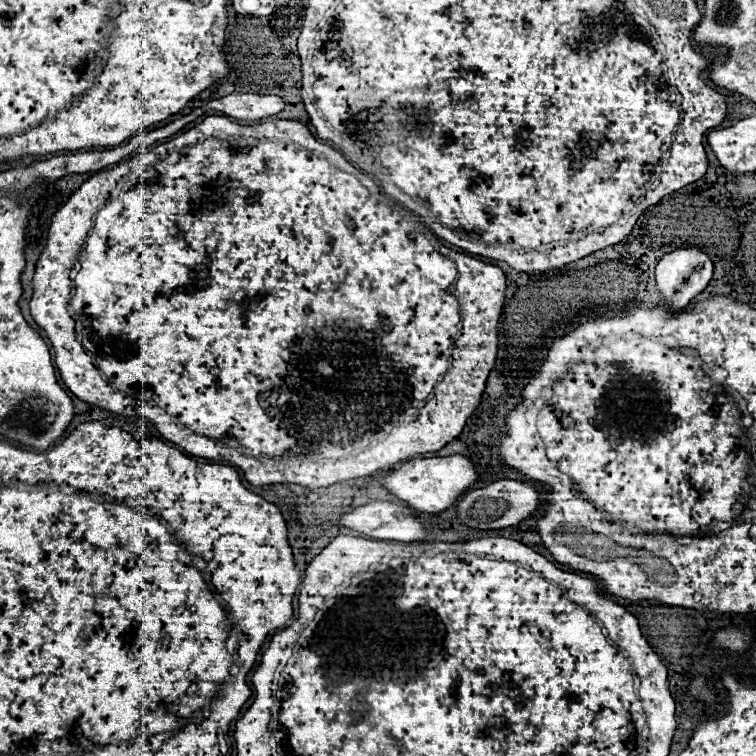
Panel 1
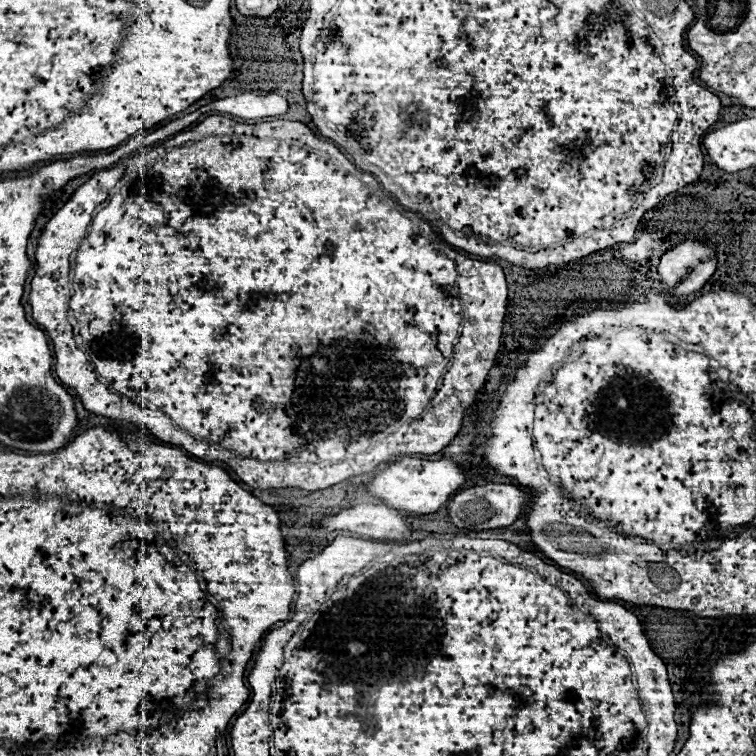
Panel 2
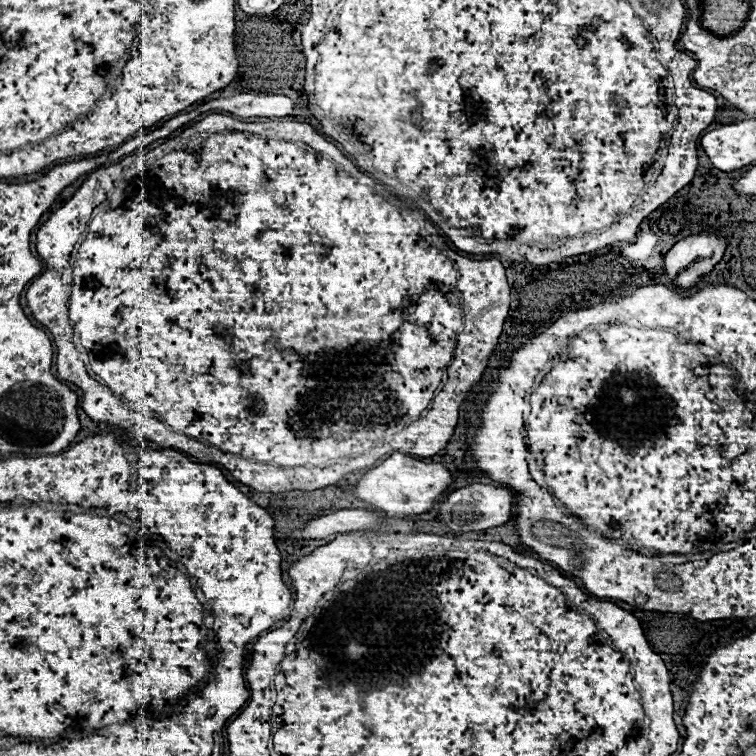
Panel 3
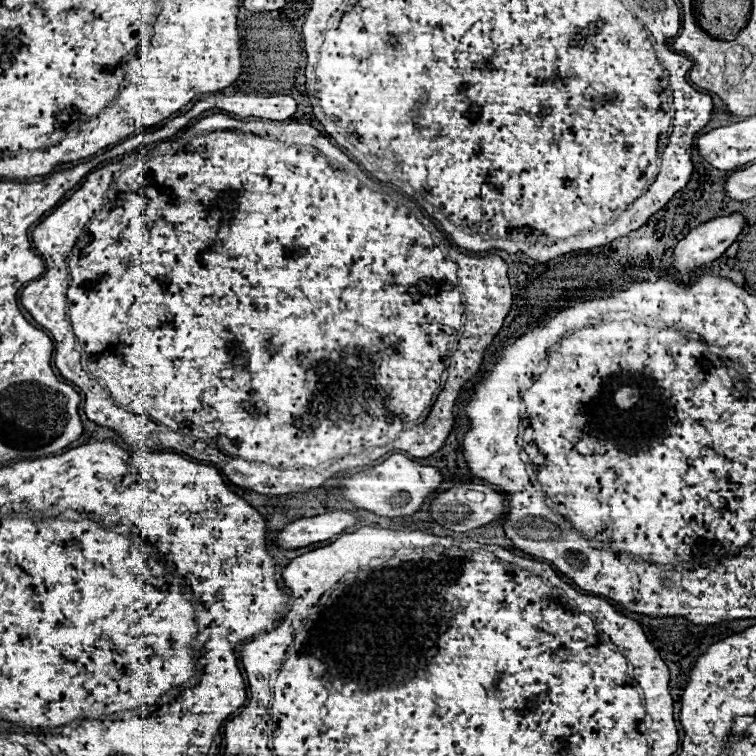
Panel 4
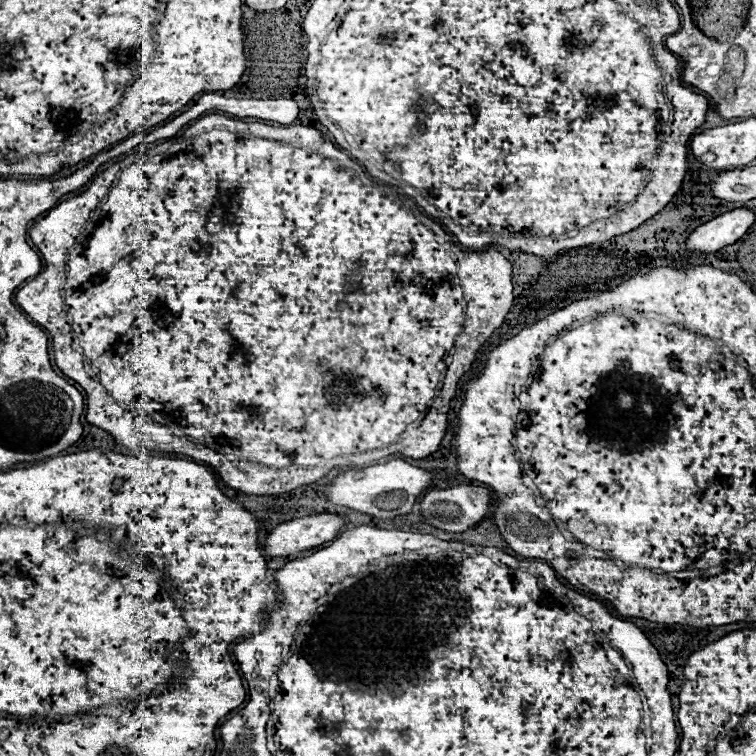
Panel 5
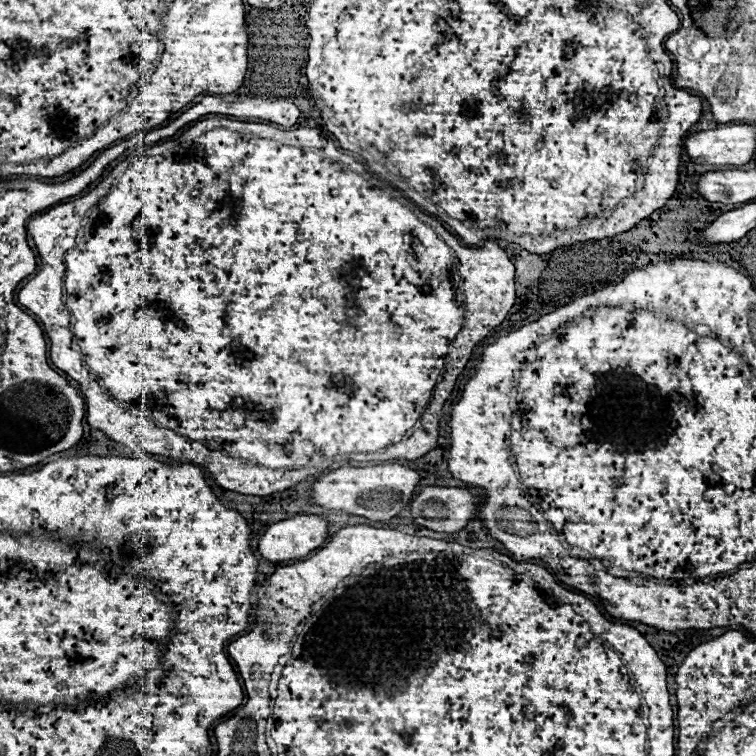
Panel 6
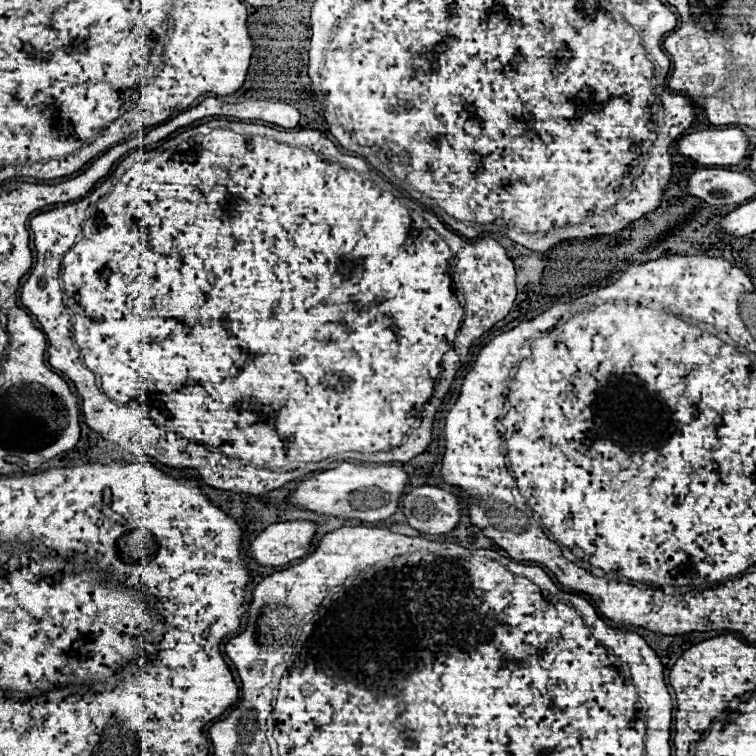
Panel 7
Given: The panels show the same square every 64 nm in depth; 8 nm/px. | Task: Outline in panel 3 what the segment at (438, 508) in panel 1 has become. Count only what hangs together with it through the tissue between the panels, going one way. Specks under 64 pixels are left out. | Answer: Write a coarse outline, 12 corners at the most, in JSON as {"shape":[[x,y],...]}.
{"shape":[[394,452],[356,496],[388,516],[424,514],[454,484],[440,462]]}

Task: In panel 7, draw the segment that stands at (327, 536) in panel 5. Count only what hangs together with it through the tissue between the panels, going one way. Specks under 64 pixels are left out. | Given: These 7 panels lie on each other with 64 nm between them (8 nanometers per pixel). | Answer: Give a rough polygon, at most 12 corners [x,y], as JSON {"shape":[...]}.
{"shape":[[316,522],[270,524],[248,548],[266,566],[306,556]]}

